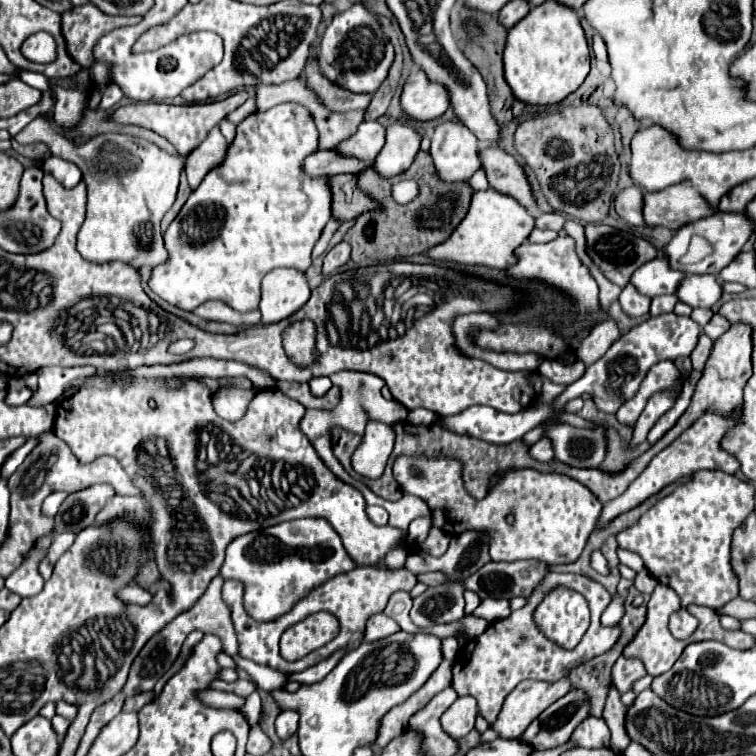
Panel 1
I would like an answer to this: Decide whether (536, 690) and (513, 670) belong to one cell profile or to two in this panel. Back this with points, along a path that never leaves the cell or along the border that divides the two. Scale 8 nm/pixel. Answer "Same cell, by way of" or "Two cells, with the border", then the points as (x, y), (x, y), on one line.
Two cells, with the border (492, 727), (502, 711), (505, 699), (521, 681), (532, 679), (553, 682), (559, 681), (563, 677), (568, 677)

